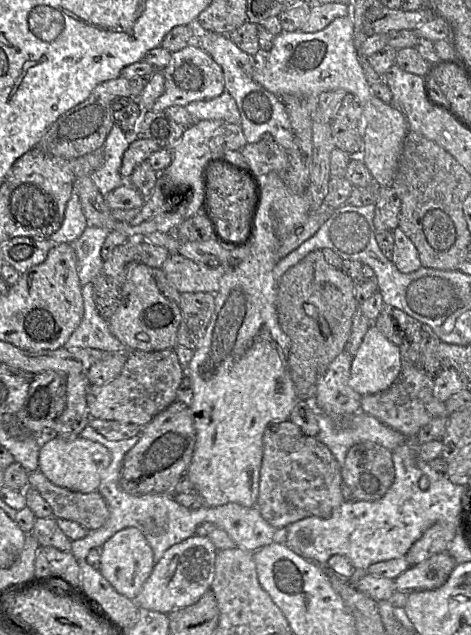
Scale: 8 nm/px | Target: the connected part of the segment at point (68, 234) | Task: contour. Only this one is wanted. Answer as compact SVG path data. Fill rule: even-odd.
M73 187L71 197L66 205L62 225L49 239L52 244L73 243L81 236L87 226L89 226L88 221L82 210L79 195Z

